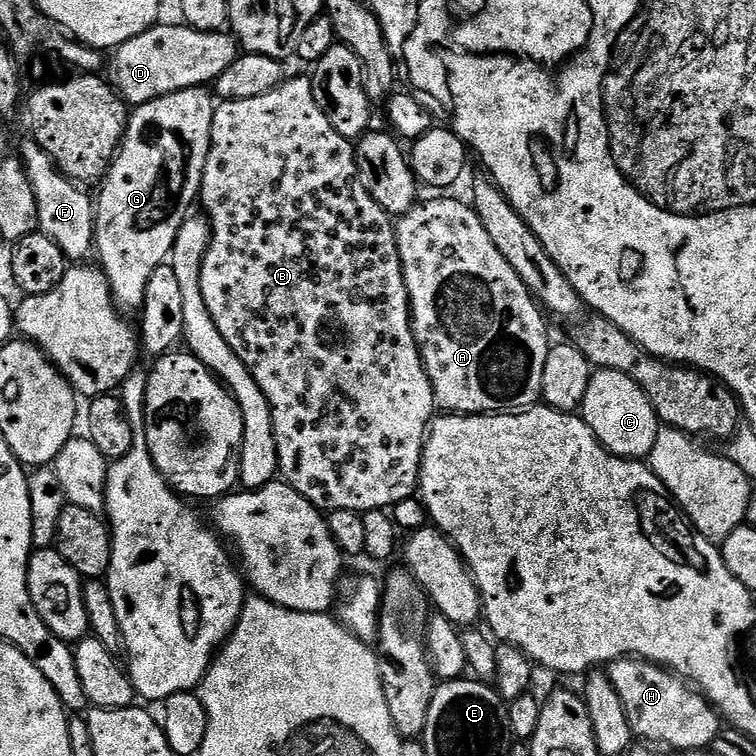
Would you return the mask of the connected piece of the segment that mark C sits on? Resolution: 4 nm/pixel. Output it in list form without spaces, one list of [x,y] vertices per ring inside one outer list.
[[[605,368],[593,371],[586,386],[582,418],[606,451],[613,456],[625,456],[628,460],[651,457],[652,447],[662,427],[644,391],[626,374]]]

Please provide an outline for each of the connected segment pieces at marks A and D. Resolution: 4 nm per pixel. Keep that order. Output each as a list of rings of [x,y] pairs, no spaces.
[[[428,200],[417,203],[405,216],[395,221],[396,245],[400,251],[400,261],[404,271],[404,282],[408,291],[408,306],[412,313],[412,330],[416,334],[416,345],[424,363],[426,374],[432,383],[437,409],[448,414],[499,414],[501,412],[519,412],[541,403],[542,370],[546,366],[550,339],[544,329],[545,313],[542,311],[535,296],[527,286],[514,274],[514,266],[498,254],[498,246],[490,242],[490,234],[486,234],[486,226],[478,218],[471,203],[460,200]]]
[[[157,23],[115,49],[111,83],[125,105],[145,104],[178,90],[208,86],[235,62],[238,45],[227,31],[200,32],[183,23]]]

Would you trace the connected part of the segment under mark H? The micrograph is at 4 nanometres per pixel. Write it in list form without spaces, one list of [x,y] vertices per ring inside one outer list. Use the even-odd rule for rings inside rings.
[[[625,658],[612,661],[606,671],[618,698],[622,698],[626,718],[637,741],[652,746],[665,744],[676,752],[696,752],[699,748],[707,749],[722,731],[722,717],[712,707],[712,703],[667,668],[635,658]]]

